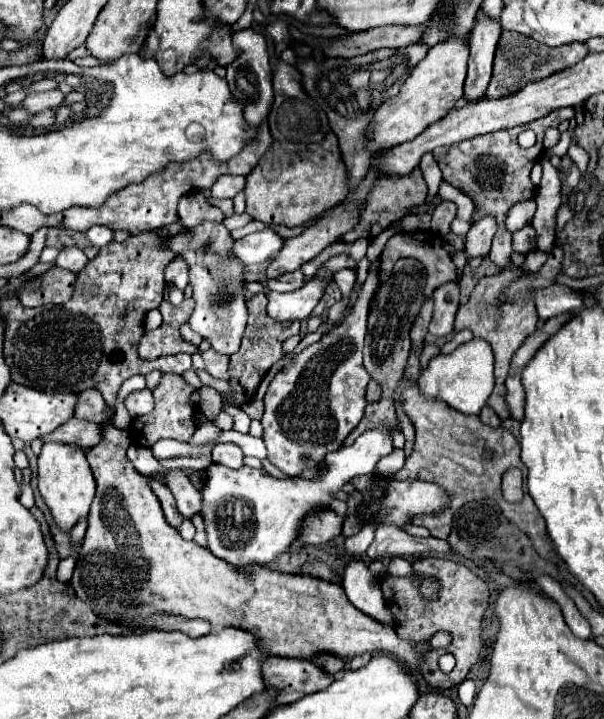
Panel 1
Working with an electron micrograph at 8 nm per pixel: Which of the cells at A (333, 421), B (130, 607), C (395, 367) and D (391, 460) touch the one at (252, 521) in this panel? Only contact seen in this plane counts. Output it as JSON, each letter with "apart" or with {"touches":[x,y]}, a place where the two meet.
{"A":{"touches":[331,451]},"B":{"touches":[233,564]},"C":{"touches":[371,430]},"D":{"touches":[381,458]}}

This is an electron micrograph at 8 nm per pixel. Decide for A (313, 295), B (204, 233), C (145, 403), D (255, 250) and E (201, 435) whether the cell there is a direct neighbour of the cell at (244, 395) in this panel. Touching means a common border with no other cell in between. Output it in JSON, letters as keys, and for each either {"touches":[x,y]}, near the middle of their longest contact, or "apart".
{"A":{"touches":[269,314]},"B":{"touches":[244,329]},"C":"apart","D":"apart","E":"apart"}

